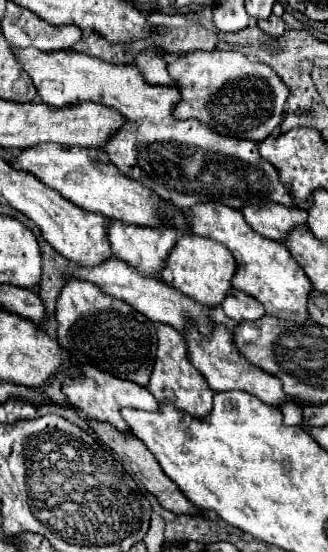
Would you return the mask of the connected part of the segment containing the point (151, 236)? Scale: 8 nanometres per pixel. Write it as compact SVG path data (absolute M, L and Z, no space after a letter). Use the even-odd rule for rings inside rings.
M111 219L107 223L107 237L115 257L127 261L135 269L139 269L143 275L159 277L159 271L163 269L165 259L177 241L177 231L167 221L161 221L159 227L139 227L133 223L119 223L119 219Z

